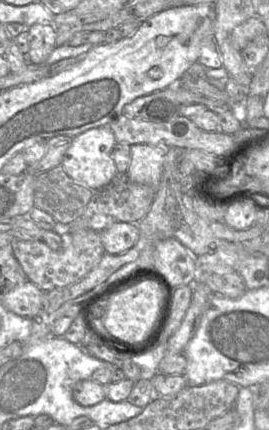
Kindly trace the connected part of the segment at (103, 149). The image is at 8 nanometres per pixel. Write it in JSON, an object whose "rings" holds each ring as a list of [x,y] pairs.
{"rings":[[[108,126],[89,129],[72,138],[61,166],[77,183],[93,191],[99,190],[118,174],[112,158],[116,144],[116,138]]]}

